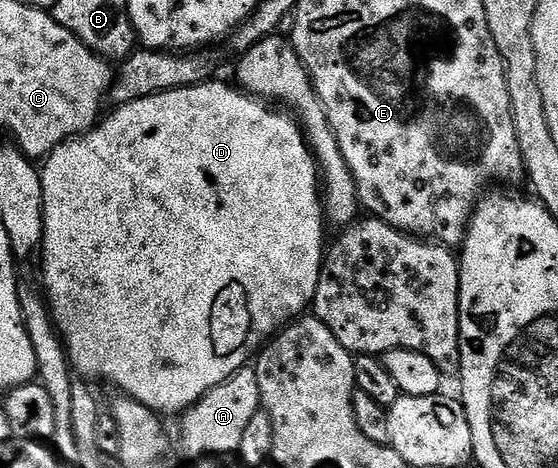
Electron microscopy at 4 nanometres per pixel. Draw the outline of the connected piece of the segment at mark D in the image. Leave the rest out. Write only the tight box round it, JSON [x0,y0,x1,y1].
[40,79,326,415]

